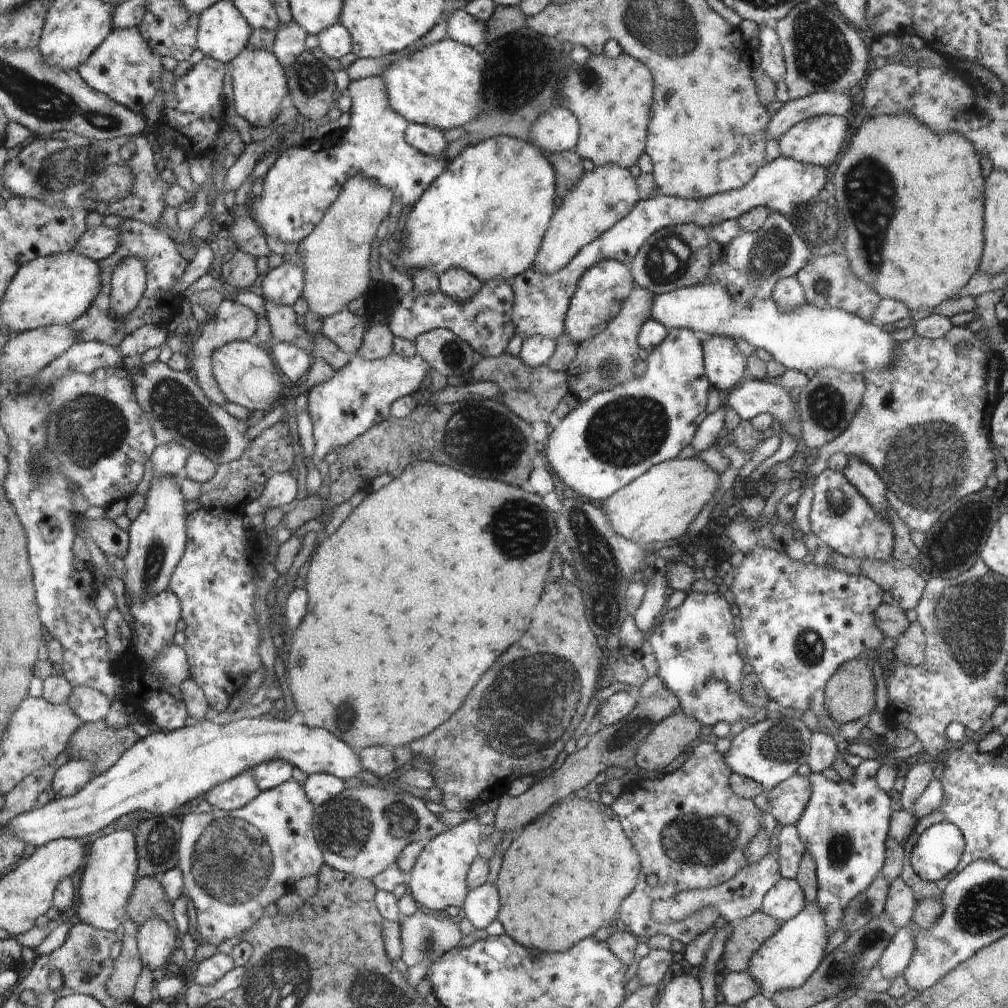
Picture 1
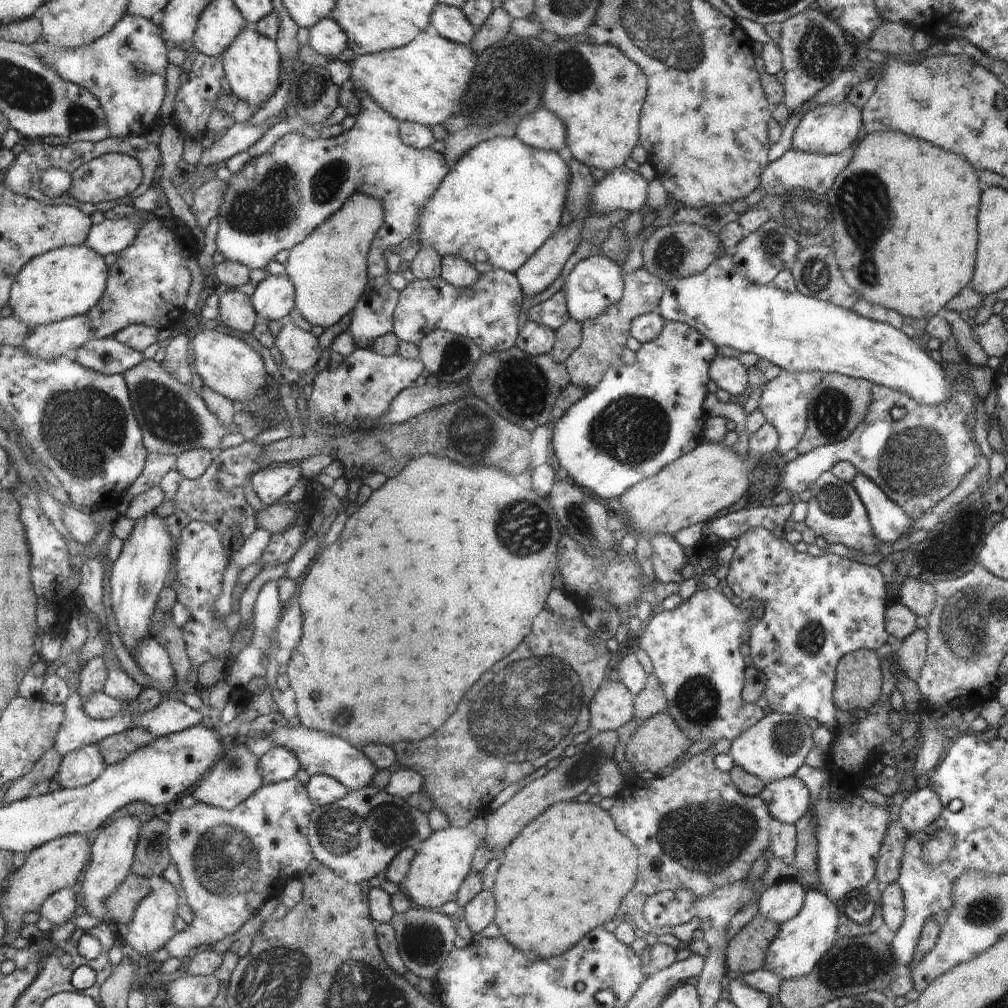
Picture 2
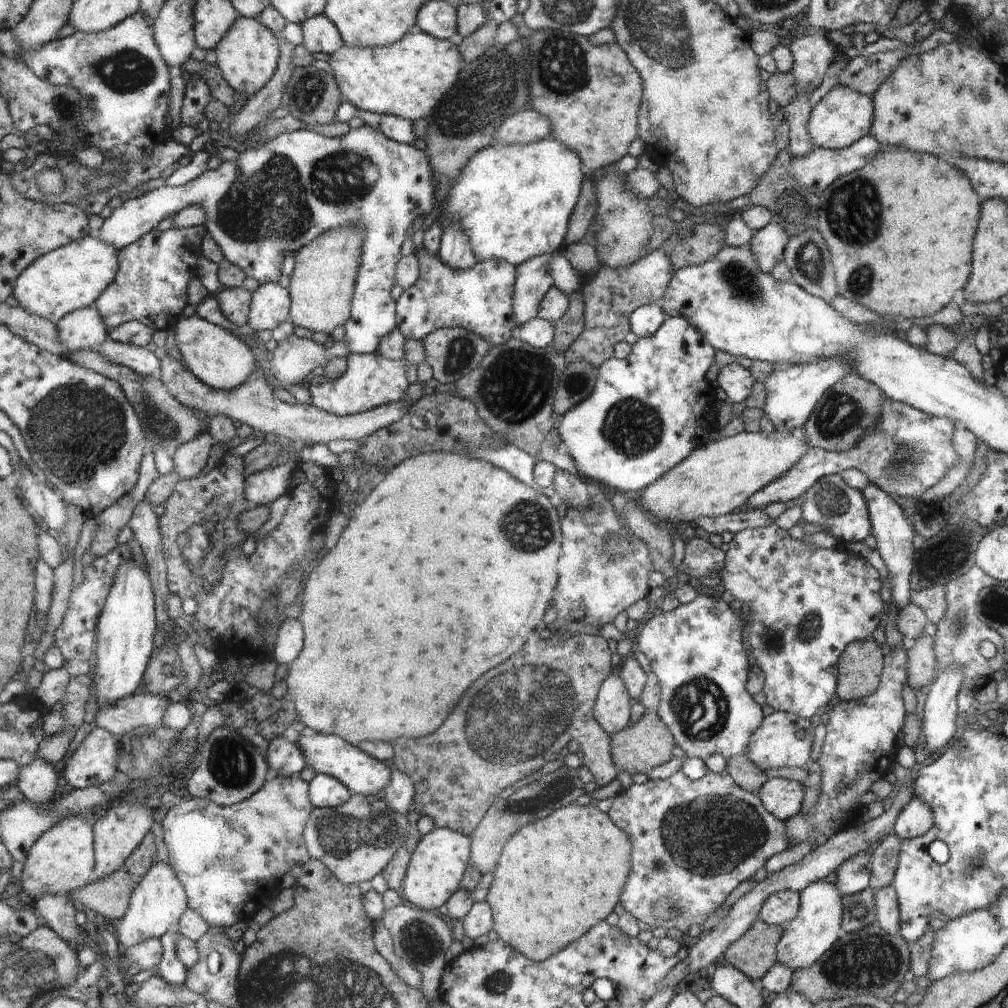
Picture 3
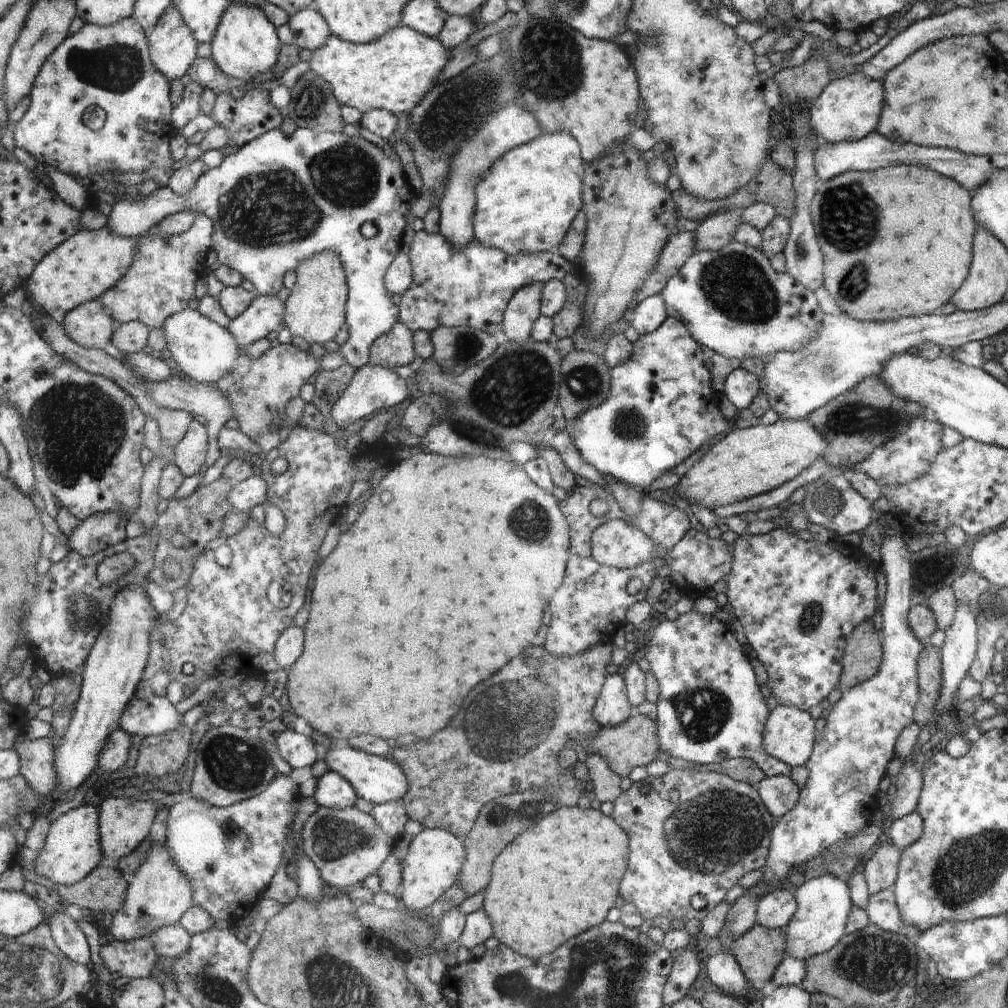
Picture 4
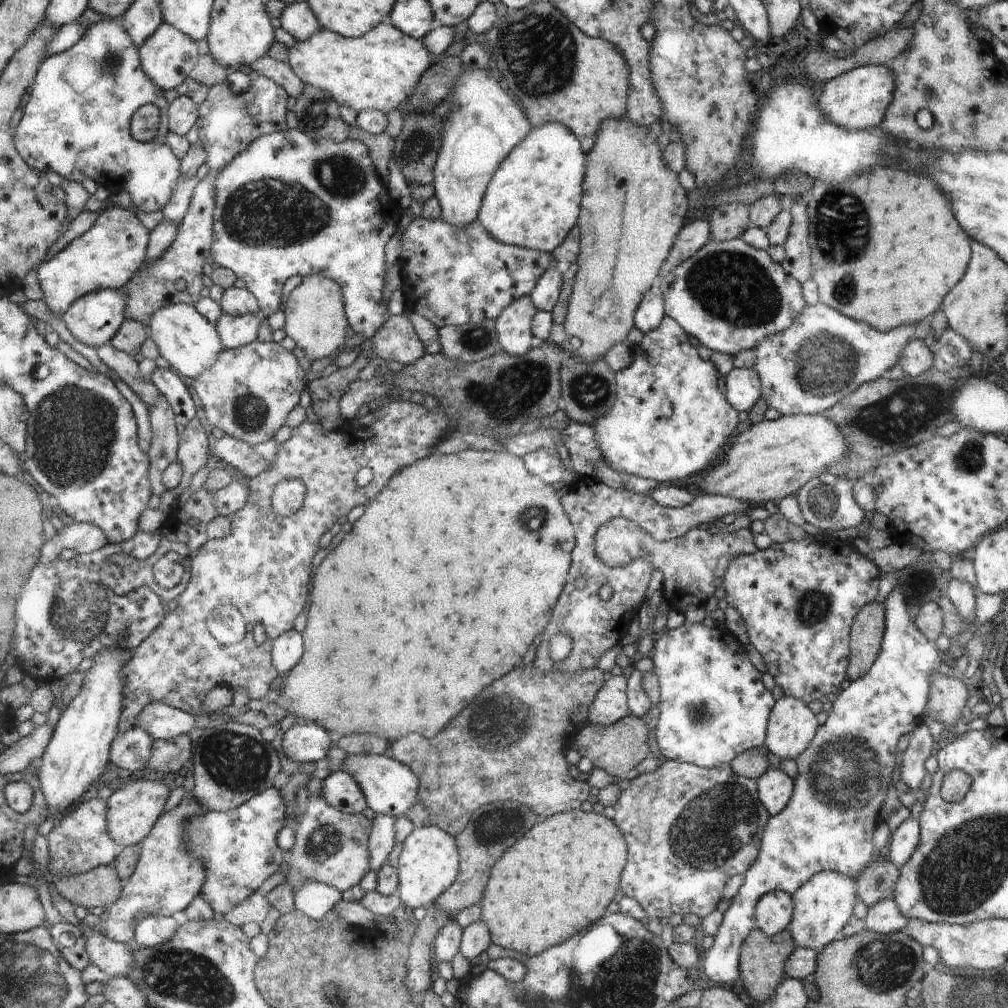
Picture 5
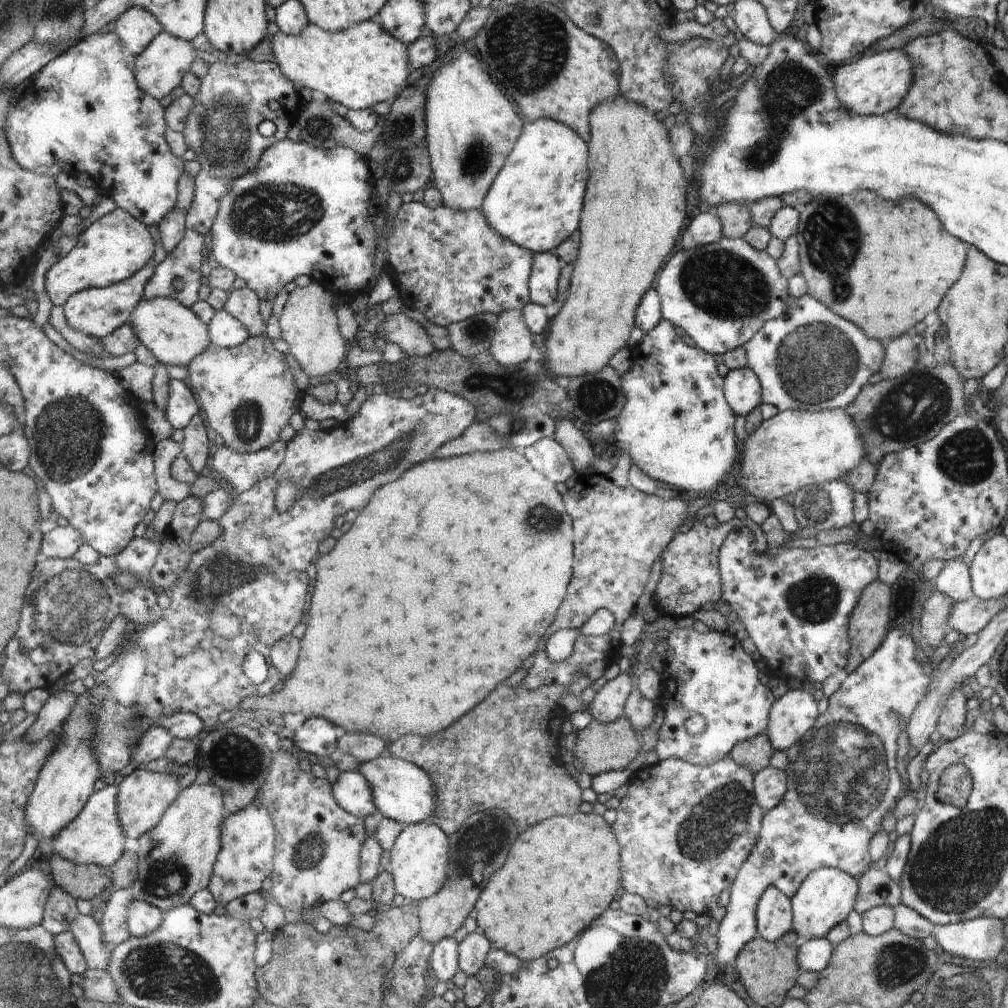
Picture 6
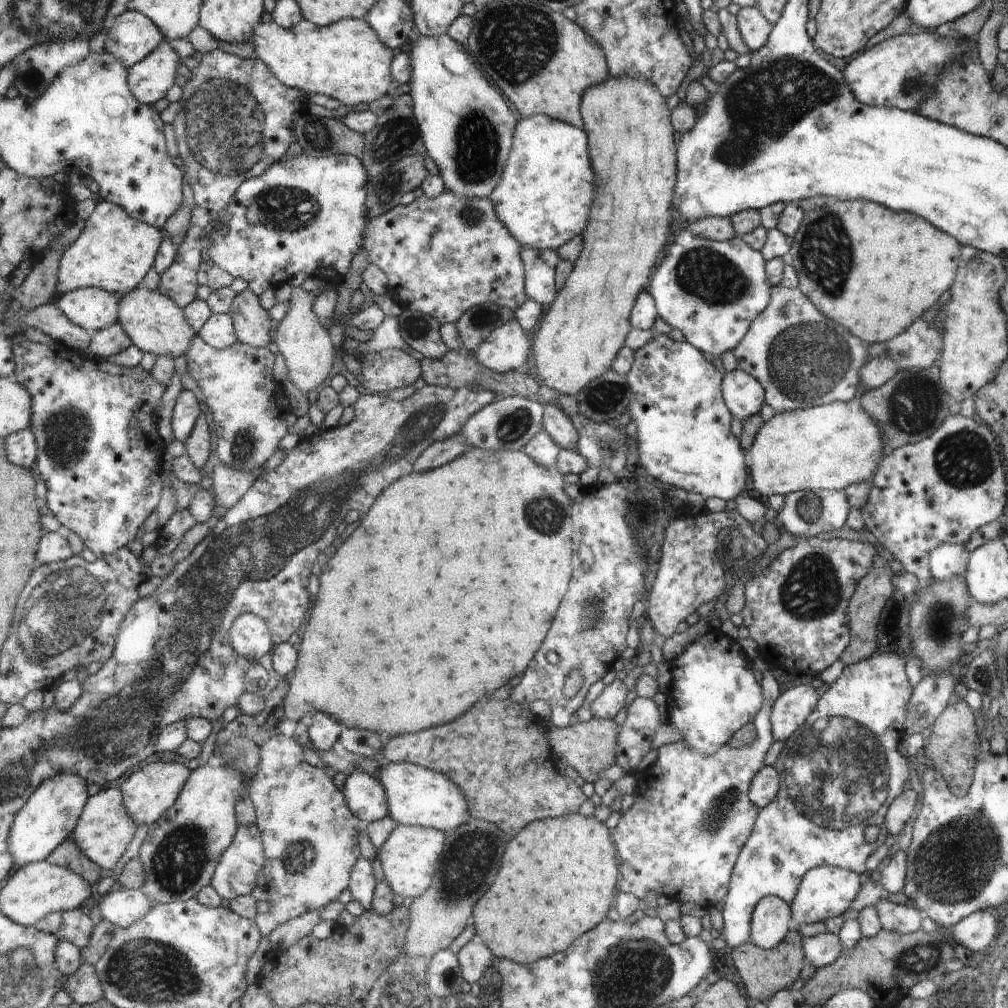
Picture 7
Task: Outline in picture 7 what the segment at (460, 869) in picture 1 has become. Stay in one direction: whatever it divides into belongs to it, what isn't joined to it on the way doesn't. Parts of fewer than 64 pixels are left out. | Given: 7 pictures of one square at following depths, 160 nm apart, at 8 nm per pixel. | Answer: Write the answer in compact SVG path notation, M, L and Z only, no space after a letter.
M397 823L396 828L377 853L384 871L384 879L388 881L395 894L406 898L408 902L428 890L432 877L439 867L438 860L444 850L445 835L446 833L432 827L424 828Z

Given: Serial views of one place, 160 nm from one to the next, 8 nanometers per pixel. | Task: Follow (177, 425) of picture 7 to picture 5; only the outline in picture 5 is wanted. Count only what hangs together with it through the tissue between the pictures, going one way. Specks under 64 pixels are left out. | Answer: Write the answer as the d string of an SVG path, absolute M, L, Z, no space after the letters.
M158 367L152 380L174 407L177 421L185 427L188 426L198 416L198 408L190 387L184 382L184 376L173 368Z

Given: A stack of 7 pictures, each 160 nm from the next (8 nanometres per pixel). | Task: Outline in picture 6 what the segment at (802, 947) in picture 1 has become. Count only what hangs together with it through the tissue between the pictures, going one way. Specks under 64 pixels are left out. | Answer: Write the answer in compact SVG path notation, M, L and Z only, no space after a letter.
M820 867L810 872L792 899L793 926L804 940L825 938L838 923L846 922L855 910L856 880L847 872L832 867Z

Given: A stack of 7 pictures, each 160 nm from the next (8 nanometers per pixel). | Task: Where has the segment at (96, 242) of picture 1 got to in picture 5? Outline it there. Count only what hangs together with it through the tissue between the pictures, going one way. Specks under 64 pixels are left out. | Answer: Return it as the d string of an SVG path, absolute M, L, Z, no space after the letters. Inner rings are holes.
M288 128L262 135L218 175L212 257L220 267L230 269L237 278L244 280L246 289L257 297L260 312L266 318L280 308L284 283L291 276L320 273L331 278L342 287L346 316L354 332L372 338L391 316L384 304L382 284L384 272L387 272L386 244L396 230L396 218L400 218L400 205L394 202L388 188L382 184L365 144L350 138L341 143L314 140L298 128ZM276 180L286 186L298 184L300 188L276 188L276 184L280 184Z

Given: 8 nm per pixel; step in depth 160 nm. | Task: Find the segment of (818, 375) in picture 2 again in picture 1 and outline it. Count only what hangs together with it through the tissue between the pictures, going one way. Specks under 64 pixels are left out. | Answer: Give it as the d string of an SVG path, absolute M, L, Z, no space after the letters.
M768 378L746 380L738 388L723 394L724 404L728 408L733 408L740 416L742 421L751 421L756 415L762 413L771 414L777 418L781 424L786 423L788 432L796 440L800 440L800 423L794 418L796 404L790 399L790 389L786 390L779 383Z

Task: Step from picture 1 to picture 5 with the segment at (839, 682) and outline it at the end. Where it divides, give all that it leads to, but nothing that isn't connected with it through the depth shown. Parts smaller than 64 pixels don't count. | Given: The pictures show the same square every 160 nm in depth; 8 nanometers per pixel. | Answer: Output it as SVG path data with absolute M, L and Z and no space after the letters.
M867 604L862 607L862 616L854 624L854 636L850 636L849 647L852 655L849 659L848 682L861 679L877 660L880 654L880 640L885 634L884 604Z

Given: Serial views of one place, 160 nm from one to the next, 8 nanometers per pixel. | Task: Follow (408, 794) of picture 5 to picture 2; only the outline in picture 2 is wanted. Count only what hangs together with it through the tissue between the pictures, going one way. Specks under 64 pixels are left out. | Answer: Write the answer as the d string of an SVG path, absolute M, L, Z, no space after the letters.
M303 725L290 728L282 726L282 728L272 730L266 737L272 740L275 746L282 746L282 748L290 750L298 758L301 769L309 775L322 774L333 777L348 790L358 790L372 785L373 777L377 773L376 766L370 761L369 757L365 756L362 750L350 745L348 741L342 740L341 737L333 736L332 733L308 729Z

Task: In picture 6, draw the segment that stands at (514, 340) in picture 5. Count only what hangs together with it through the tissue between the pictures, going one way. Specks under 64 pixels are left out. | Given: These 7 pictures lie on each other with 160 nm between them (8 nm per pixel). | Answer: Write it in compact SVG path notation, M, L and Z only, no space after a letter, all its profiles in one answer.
M518 310L499 314L496 334L492 336L490 354L505 367L516 366L528 361L532 350L531 329L524 324L524 313Z

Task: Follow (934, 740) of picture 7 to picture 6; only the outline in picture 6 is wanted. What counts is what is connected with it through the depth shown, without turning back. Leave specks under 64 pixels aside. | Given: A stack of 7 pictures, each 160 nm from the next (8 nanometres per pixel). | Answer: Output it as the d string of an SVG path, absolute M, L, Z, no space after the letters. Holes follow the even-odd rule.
M960 684L947 696L934 729L947 741L957 739L962 732L964 718L966 718L966 698ZM956 763L940 775L940 791L937 796L941 802L962 808L972 794L972 773L962 763Z

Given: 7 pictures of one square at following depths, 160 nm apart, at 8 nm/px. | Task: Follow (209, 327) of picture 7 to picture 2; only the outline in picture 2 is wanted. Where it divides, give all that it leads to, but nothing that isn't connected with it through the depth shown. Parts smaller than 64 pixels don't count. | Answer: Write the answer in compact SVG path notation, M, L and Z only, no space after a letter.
M268 274L254 290L251 301L262 322L279 321L297 307L296 286L287 276Z

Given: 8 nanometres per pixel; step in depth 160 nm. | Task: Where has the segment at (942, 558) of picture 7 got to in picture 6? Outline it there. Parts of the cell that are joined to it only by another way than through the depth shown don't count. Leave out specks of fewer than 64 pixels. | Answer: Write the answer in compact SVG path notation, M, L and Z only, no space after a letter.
M961 559L946 561L932 588L949 596L954 603L968 600L973 594L969 565Z

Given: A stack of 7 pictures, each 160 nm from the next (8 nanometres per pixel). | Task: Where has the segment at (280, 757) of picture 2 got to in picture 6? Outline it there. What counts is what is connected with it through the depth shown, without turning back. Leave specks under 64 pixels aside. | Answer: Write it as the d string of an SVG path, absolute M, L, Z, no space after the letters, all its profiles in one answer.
M307 717L299 729L295 730L293 744L296 752L303 755L316 754L328 758L337 747L336 726L324 717Z

